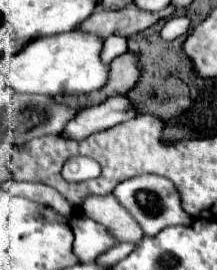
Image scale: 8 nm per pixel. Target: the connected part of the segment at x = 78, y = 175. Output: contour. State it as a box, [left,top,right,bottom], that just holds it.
[62,158,98,182]

